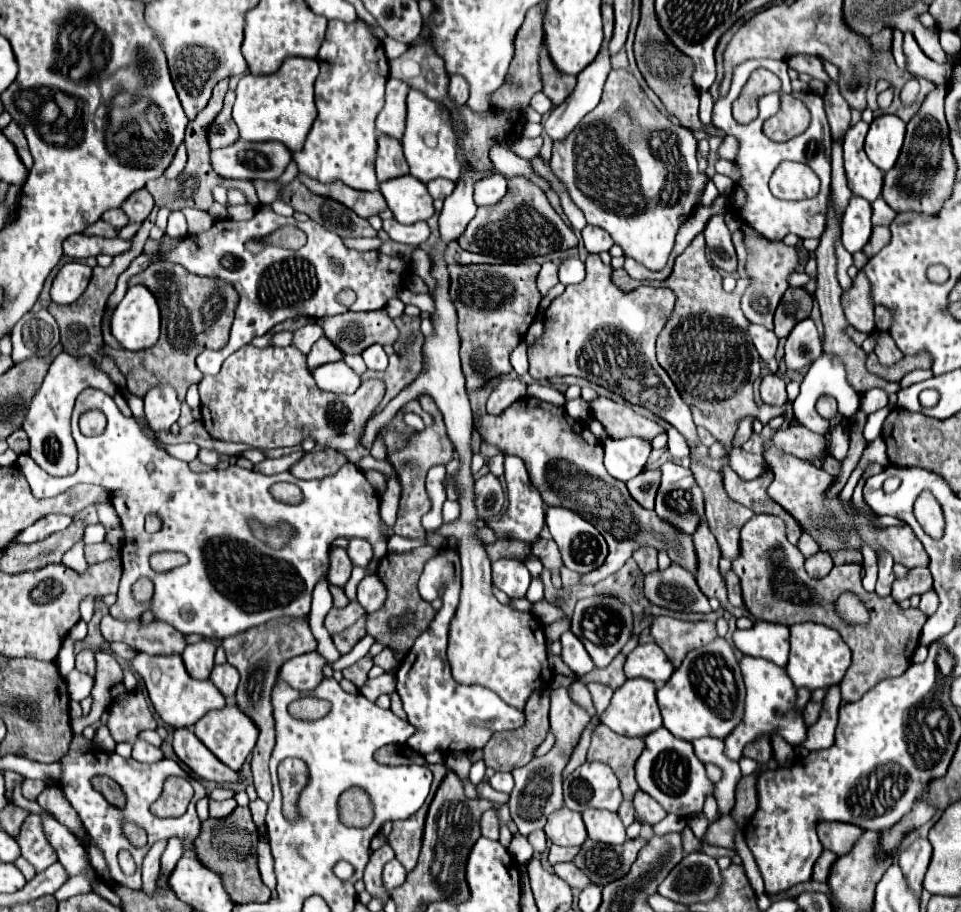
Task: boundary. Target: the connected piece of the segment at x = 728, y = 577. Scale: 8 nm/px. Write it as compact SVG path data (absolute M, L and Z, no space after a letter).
M733 571L725 573L725 585L727 585L727 593L729 593L729 603L735 605L735 607L741 607L743 605L741 587L739 587L739 579L737 579L737 575Z

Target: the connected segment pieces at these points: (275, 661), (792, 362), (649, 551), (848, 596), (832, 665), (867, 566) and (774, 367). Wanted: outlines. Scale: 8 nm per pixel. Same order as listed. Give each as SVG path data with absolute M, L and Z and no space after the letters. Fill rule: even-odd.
M285 617L285 619L267 621L263 625L247 629L245 633L233 635L233 637L223 641L223 647L227 653L227 661L241 673L241 683L239 683L235 701L257 723L257 727L261 731L257 745L253 749L251 771L253 771L253 781L255 781L255 789L257 789L259 799L269 803L273 799L271 775L269 775L269 757L271 757L271 751L275 747L275 729L273 729L273 717L271 717L271 711L273 711L271 709L271 691L273 691L273 685L277 681L281 665L295 655L303 655L303 653L313 651L317 647L317 641L311 635L307 617L301 617L301 619Z
M813 319L799 321L797 327L789 333L785 345L787 345L785 347L787 349L785 365L791 371L807 369L823 353L823 349L821 349L821 337L819 337L819 331L817 331Z
M639 547L633 551L633 559L637 561L639 569L643 573L655 571L657 569L657 551L653 547Z
M843 593L843 595L837 599L835 608L837 609L839 616L850 625L867 623L869 621L869 613L866 607L853 593ZM843 604L849 604L849 607Z
M797 623L791 625L789 629L791 629L791 655L785 671L795 683L795 687L807 687L813 691L819 687L831 687L841 683L851 663L851 651L841 639L841 635L835 629L829 629L819 623Z
M861 543L861 555L863 555L863 569L865 569L863 587L867 591L875 591L875 583L877 583L877 553L867 543Z
M751 325L751 327L749 327L749 335L751 335L753 345L757 347L761 359L769 365L769 369L772 373L777 373L779 367L777 361L775 361L777 343L779 343L777 335L775 335L773 331L761 327L761 325Z

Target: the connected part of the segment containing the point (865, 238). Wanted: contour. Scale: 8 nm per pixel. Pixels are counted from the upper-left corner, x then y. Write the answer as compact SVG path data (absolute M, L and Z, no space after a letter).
M851 197L843 213L843 247L849 253L861 251L871 239L871 203L861 197Z

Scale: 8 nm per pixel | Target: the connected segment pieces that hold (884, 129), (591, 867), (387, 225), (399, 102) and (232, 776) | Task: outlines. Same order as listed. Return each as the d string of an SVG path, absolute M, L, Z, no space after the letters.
M897 115L875 117L865 139L865 153L873 165L881 171L889 171L901 153L903 139L905 123Z
M643 837L629 839L623 845L605 845L587 839L575 857L575 865L597 885L621 879L631 869L637 853L647 841Z
M387 219L387 221L383 221L383 231L393 241L407 243L407 245L415 245L415 247L419 247L421 243L425 243L427 237L429 237L429 227L427 227L425 221L413 223L413 225L401 225L395 219Z
M389 79L385 89L385 107L377 115L377 131L389 137L401 139L405 133L405 119L407 119L407 99L409 85L399 79Z
M177 729L173 735L173 749L177 757L201 779L223 783L237 783L239 775L223 765L197 737L191 729Z

